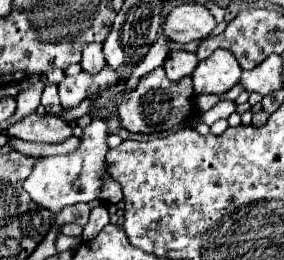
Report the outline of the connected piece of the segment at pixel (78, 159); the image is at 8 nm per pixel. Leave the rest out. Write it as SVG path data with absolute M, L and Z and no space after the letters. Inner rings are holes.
M92 119L92 123L84 129L82 145L78 151L70 155L58 155L58 157L46 157L36 163L30 177L24 181L24 191L30 193L34 203L46 207L48 211L60 213L64 207L74 203L90 203L92 199L98 199L98 191L102 185L102 175L106 173L104 155L108 151L106 145L106 121Z

